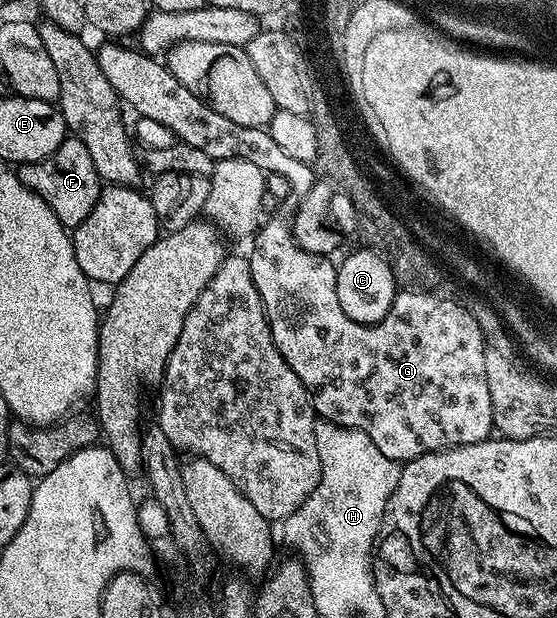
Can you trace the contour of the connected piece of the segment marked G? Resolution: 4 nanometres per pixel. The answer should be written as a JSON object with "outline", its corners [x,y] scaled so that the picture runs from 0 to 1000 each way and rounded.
{"outline":[[[190,66],[183,78],[174,78],[176,104],[187,125],[194,125],[194,138],[201,138],[214,162],[232,178],[235,173],[242,180],[242,188],[294,202],[318,230],[361,241],[386,261],[436,257],[452,261],[452,267],[469,277],[517,286],[521,316],[497,330],[499,343],[465,366],[454,382],[456,401],[445,406],[445,417],[452,455],[460,461],[460,474],[467,474],[488,552],[503,578],[517,584],[524,604],[531,604],[531,610],[539,610],[549,625],[566,667],[612,691],[661,701],[689,739],[716,746],[734,746],[761,733],[797,730],[804,723],[860,717],[864,710],[882,709],[887,697],[883,642],[876,642],[876,610],[869,610],[873,544],[867,524],[858,524],[860,511],[842,495],[828,497],[819,485],[786,477],[794,474],[716,469],[700,505],[679,523],[632,519],[632,513],[610,500],[610,481],[603,481],[605,430],[598,424],[592,427],[587,414],[553,409],[528,387],[524,362],[535,325],[564,304],[567,294],[562,269],[546,261],[530,261],[485,220],[478,206],[424,202],[424,196],[409,196],[402,183],[388,183],[388,176],[323,138],[296,100],[253,81],[217,76],[212,70],[217,68]]]}

